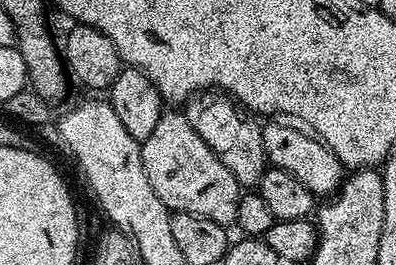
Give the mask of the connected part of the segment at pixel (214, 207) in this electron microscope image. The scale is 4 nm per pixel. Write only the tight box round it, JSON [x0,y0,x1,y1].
[141,111,244,226]

